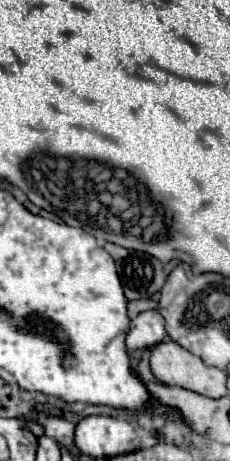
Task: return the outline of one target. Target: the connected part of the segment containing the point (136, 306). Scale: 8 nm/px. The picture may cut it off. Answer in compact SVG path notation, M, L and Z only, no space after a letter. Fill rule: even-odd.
M132 300L132 302L128 302L128 316L132 318L134 314L156 308L156 306L158 306L158 302L154 302L154 300Z

